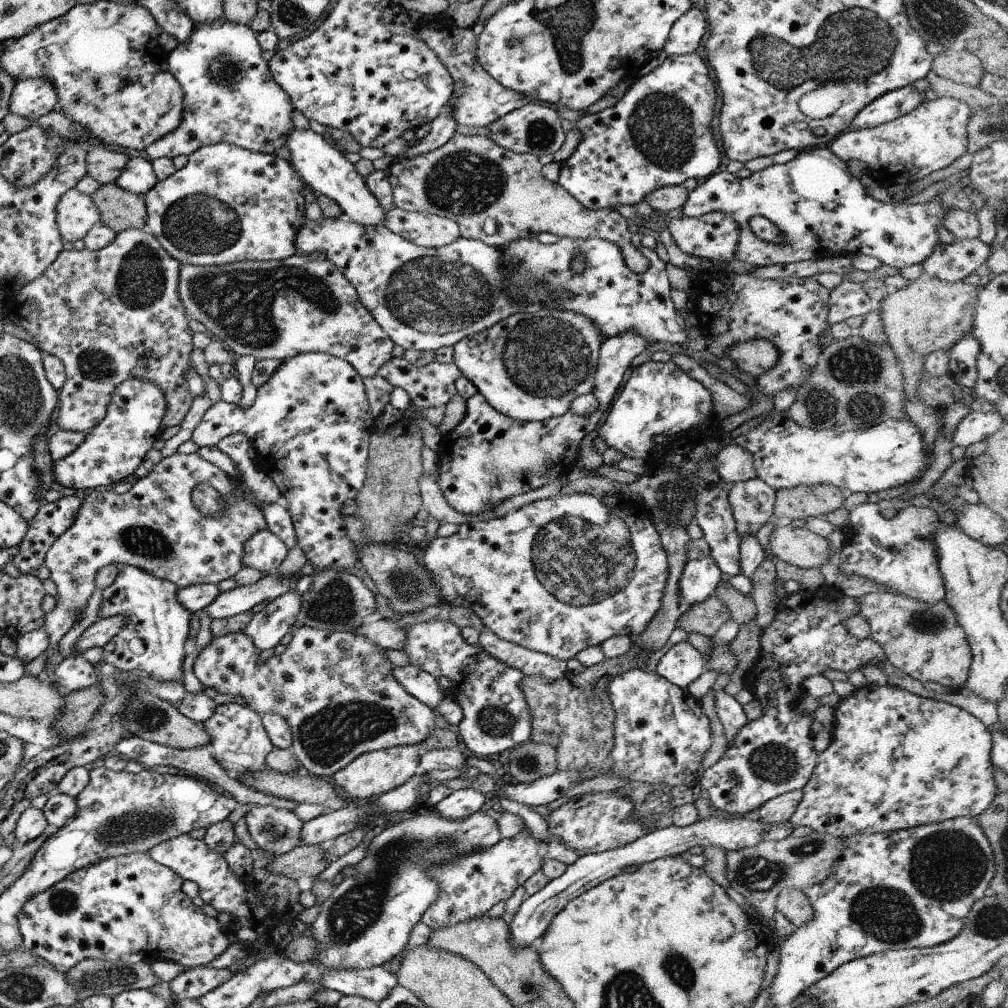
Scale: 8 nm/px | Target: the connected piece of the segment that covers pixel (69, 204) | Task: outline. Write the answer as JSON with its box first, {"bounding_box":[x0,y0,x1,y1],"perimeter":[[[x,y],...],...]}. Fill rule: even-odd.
{"bounding_box":[55,189,99,242],"perimeter":[[[69,189],[60,196],[55,206],[57,232],[65,242],[81,240],[88,230],[99,221],[99,212],[89,195]]]}

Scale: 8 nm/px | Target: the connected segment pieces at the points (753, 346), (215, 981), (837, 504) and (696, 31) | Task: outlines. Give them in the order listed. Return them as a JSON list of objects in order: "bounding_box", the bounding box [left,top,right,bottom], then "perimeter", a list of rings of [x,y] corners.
[{"bounding_box":[725,339,779,378],"perimeter":[[[763,339],[737,342],[737,344],[731,344],[725,351],[727,357],[743,371],[743,374],[750,374],[754,378],[773,368],[779,354],[778,348],[775,348],[769,340]]]},{"bounding_box":[167,965,233,1001],"perimeter":[[[203,965],[185,968],[167,984],[174,1001],[182,998],[195,1000],[217,986],[221,986],[221,983],[227,982],[233,975],[233,970],[229,967],[217,969]]]},{"bounding_box":[772,484,843,522],"perimeter":[[[799,484],[775,491],[772,514],[775,521],[786,522],[796,518],[821,517],[840,508],[843,500],[841,490],[831,484]]]},{"bounding_box":[663,5,707,56],"perimeter":[[[701,5],[691,7],[682,14],[671,26],[667,40],[663,44],[666,56],[691,54],[701,44],[703,34],[707,32],[706,17]]]}]

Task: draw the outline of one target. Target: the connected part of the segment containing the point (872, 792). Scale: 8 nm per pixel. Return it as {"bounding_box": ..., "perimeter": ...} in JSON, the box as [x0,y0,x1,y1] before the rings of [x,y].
{"bounding_box":[788,684,996,838],"perimeter":[[[888,684],[886,686],[865,685],[856,688],[849,696],[841,698],[833,711],[833,728],[830,732],[830,742],[823,752],[817,753],[817,764],[811,771],[802,788],[802,796],[797,804],[795,812],[788,822],[793,826],[807,826],[812,832],[827,833],[837,838],[847,838],[858,834],[871,834],[877,832],[893,832],[899,829],[913,828],[923,824],[951,820],[957,817],[976,817],[983,812],[993,797],[996,795],[996,788],[993,782],[993,765],[990,761],[991,736],[990,730],[979,722],[975,716],[971,716],[965,710],[947,704],[943,700],[933,700],[914,695],[898,687]]]}

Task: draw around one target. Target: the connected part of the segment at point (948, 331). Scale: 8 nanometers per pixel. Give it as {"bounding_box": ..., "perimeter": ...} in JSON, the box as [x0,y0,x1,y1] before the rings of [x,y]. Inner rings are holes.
{"bounding_box":[875,273,979,402],"perimeter":[[[923,273],[919,278],[908,281],[905,288],[887,293],[875,306],[881,316],[883,334],[901,365],[906,400],[917,402],[915,388],[921,378],[918,370],[922,368],[923,358],[931,351],[947,351],[957,340],[961,340],[961,336],[970,332],[979,287],[962,281],[949,284]]]}

